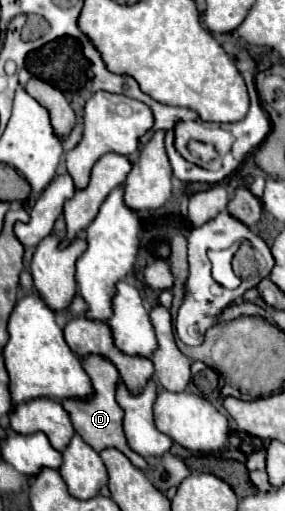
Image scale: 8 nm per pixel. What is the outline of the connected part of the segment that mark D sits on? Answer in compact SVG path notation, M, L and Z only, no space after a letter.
M89 355L83 359L83 367L93 383L93 389L95 389L95 395L87 401L81 401L81 399L67 399L63 401L63 409L69 413L71 417L71 423L75 427L75 431L81 435L81 439L91 445L97 453L101 453L103 449L109 449L109 447L115 447L119 449L137 469L145 469L147 467L147 461L143 457L139 457L135 451L129 449L127 441L125 441L125 433L123 433L123 427L121 427L121 419L123 419L123 411L121 407L117 405L115 401L115 391L117 391L117 383L119 383L119 373L115 369L115 365L111 365L107 359L99 357L99 355Z

